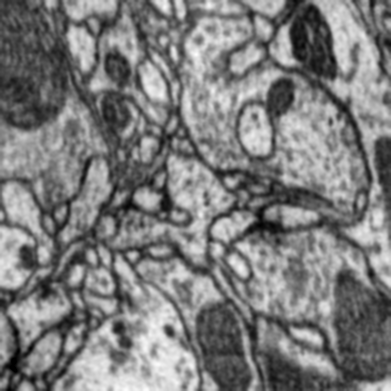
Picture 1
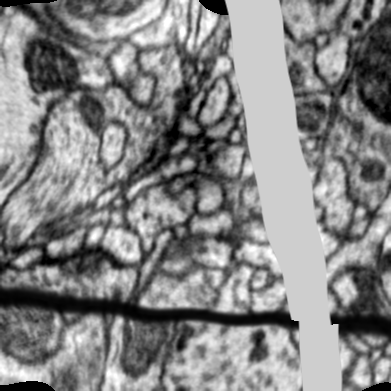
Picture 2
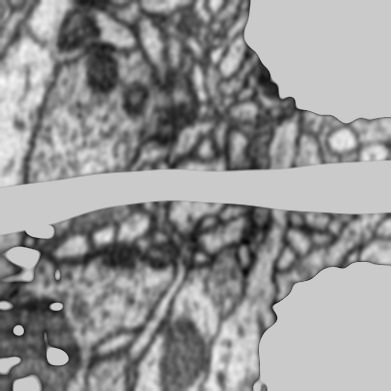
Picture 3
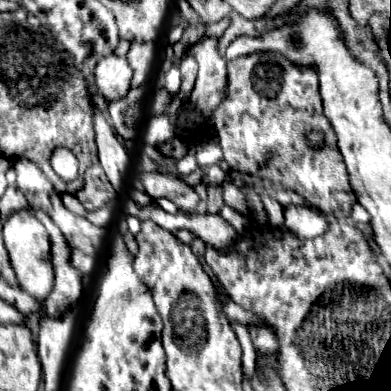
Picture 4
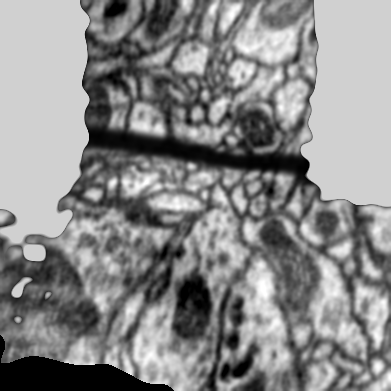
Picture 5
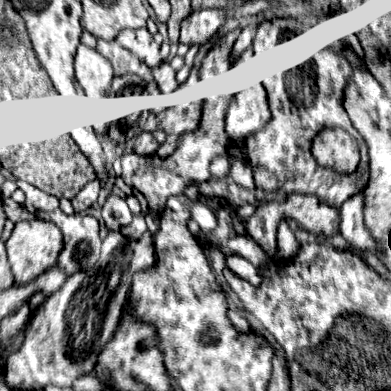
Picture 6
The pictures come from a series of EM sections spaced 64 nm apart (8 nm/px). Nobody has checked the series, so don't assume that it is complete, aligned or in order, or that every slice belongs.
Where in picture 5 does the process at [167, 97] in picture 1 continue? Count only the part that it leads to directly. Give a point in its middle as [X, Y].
[219, 107]

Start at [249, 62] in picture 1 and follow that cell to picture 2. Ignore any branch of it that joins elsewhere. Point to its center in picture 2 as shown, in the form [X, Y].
[143, 90]

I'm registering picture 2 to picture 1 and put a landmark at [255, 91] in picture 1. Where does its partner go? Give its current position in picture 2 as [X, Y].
[117, 117]

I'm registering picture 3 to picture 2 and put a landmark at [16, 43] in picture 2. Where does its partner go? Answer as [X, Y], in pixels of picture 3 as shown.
[57, 6]

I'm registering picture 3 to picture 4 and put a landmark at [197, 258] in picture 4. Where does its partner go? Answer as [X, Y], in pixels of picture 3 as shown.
[181, 278]

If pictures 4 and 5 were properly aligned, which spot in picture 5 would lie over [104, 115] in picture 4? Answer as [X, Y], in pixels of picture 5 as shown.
[296, 138]

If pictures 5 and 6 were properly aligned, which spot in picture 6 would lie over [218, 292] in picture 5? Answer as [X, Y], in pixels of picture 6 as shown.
[175, 324]

